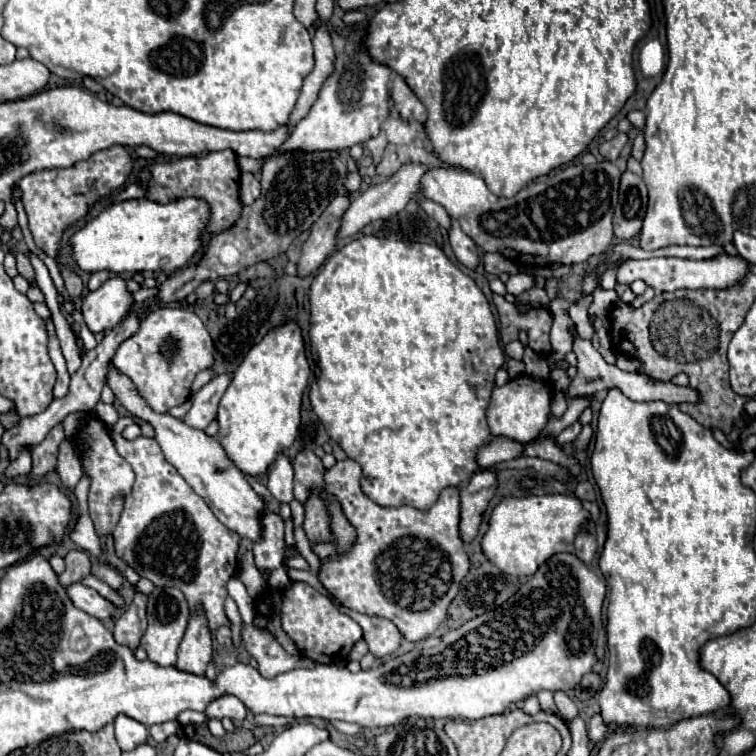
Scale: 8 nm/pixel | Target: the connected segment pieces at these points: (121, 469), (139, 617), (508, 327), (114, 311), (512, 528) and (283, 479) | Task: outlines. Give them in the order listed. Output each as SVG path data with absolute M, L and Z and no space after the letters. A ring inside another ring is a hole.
M85 417L83 425L79 427L79 433L75 433L75 437L73 437L73 445L75 445L75 453L83 467L83 475L87 475L91 479L89 515L95 523L95 531L111 533L111 529L115 525L115 521L111 517L119 517L119 511L123 507L123 495L131 491L135 473L131 469L131 465L127 465L127 461L123 461L123 457L117 453L113 441L111 441L111 435L107 431L107 425L97 417ZM95 517L101 517L101 519L95 521Z
M135 593L133 603L123 613L119 613L119 617L113 623L113 637L117 643L127 645L129 649L137 649L139 639L147 629L145 607L147 607L147 595Z
M493 295L493 303L497 313L501 313L501 339L503 343L515 341L519 331L525 331L529 337L529 347L539 353L549 353L549 329L551 329L551 313L543 307L533 307L529 311L519 311L515 303L507 303L505 297Z
M121 275L107 279L99 289L83 297L81 313L87 327L93 333L103 333L119 325L135 305L133 293L127 289L127 283Z
M529 495L505 497L491 513L489 531L481 547L491 563L509 575L533 575L555 553L573 553L575 533L589 523L589 513L577 497L569 495Z
M285 451L279 453L269 469L267 489L279 503L289 503L293 499L293 463Z

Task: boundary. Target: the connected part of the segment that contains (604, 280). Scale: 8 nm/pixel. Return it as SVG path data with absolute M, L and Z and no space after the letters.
M615 261L615 265L611 265L611 269L607 269L607 273L603 273L603 277L601 277L601 287L605 287L605 289L613 289L613 287L615 287L615 283L617 283L615 269L619 269L621 263L623 263L623 261Z

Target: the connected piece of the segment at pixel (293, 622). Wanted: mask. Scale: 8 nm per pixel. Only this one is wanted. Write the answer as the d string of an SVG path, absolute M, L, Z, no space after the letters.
M293 581L285 589L283 607L277 607L277 615L281 619L283 631L293 639L301 655L309 657L315 663L339 663L341 659L345 661L353 645L363 637L361 627L351 617L341 615L331 599L303 581Z

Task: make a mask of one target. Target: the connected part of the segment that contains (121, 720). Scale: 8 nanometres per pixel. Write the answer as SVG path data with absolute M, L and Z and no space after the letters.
M119 715L115 719L115 737L117 737L121 751L131 751L149 739L149 731L143 723L127 715Z

